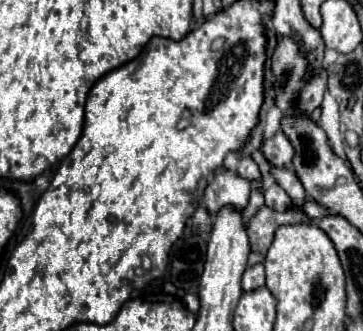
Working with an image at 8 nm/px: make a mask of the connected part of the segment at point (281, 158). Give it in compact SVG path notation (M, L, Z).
M277 132L271 140L267 140L267 142L263 144L261 152L265 154L265 158L269 160L271 166L283 168L283 166L287 166L287 164L293 160L295 148L291 146L289 138L287 138L283 132Z

